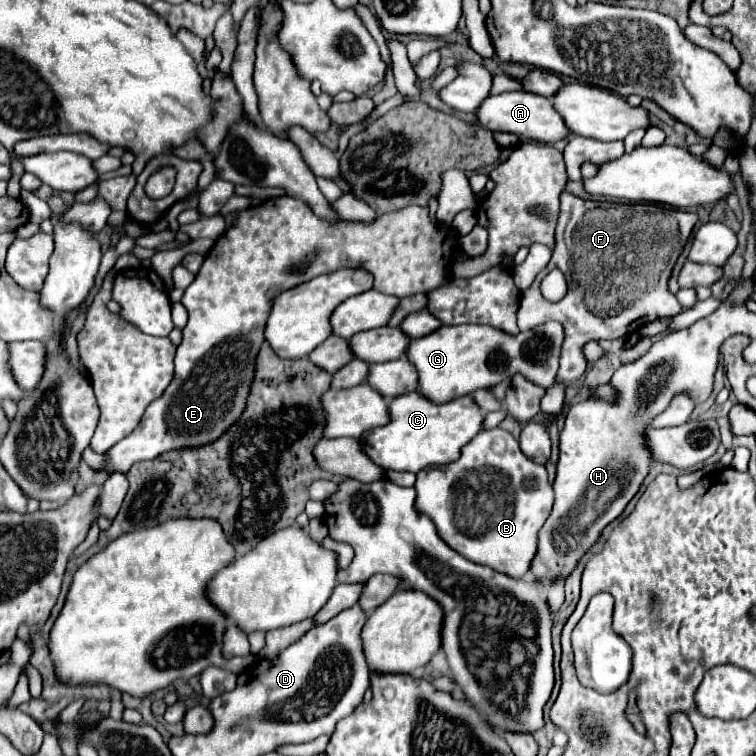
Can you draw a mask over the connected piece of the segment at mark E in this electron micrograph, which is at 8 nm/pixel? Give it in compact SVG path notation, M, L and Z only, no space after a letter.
M289 196L269 198L257 206L235 214L235 222L217 238L207 252L195 282L185 290L181 304L189 312L189 322L183 328L183 342L177 346L175 376L167 390L153 400L139 426L109 450L107 470L127 472L137 460L151 460L167 450L195 448L219 438L243 412L249 384L253 380L253 364L259 346L263 344L263 328L269 314L269 304L279 290L293 288L315 276L341 268L365 268L375 276L375 290L397 298L429 292L447 280L447 266L457 248L455 232L445 226L435 226L429 220L429 208L407 206L389 214L381 214L373 224L341 220L337 224L319 220L311 208Z

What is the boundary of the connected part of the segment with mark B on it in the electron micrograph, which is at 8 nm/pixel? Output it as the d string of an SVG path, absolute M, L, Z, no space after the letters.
M493 428L479 432L461 448L461 458L449 466L423 468L415 482L415 510L433 520L439 536L461 556L471 562L489 566L513 578L523 578L537 554L537 534L545 524L553 506L553 488L547 480L547 470L531 462L519 448L519 442L507 430Z

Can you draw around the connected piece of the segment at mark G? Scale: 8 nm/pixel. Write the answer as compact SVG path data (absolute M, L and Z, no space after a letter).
M545 322L517 336L503 334L491 326L463 324L441 326L437 332L427 334L425 338L411 340L405 356L417 370L419 392L427 400L443 404L457 396L471 394L473 390L489 388L519 372L543 388L555 386L561 342L563 326L559 322Z

